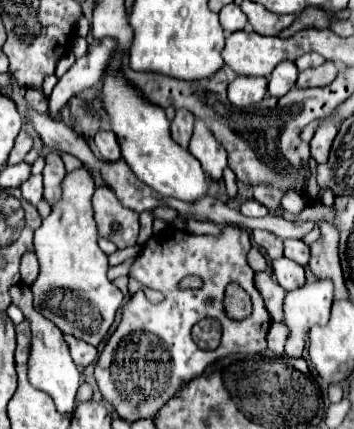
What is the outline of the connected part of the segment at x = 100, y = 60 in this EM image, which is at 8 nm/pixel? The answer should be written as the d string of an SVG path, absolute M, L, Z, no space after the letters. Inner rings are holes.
M106 38L102 42L92 44L92 48L88 48L88 54L76 60L76 64L58 80L58 84L54 86L48 98L50 118L56 120L60 116L60 110L68 104L72 96L88 88L94 88L102 82L102 76L108 66L108 60L112 58L112 52L114 52L114 42Z

